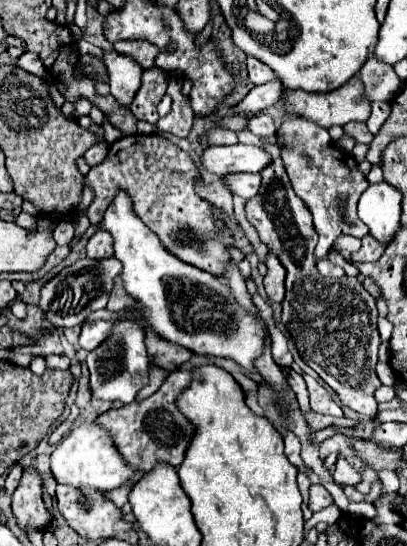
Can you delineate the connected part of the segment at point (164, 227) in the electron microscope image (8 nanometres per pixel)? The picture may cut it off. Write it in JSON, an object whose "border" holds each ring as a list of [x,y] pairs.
{"border":[[[132,134],[132,136],[122,136],[118,138],[114,144],[110,144],[106,158],[92,166],[90,172],[84,176],[84,186],[92,188],[94,192],[94,200],[88,206],[88,218],[90,224],[98,224],[108,208],[108,204],[112,202],[116,190],[126,190],[132,196],[134,202],[134,210],[140,216],[140,220],[158,234],[160,242],[164,244],[164,248],[172,254],[176,254],[176,258],[198,266],[210,274],[220,274],[224,270],[224,264],[230,260],[228,254],[228,246],[232,244],[228,230],[224,226],[222,220],[218,220],[216,216],[212,216],[212,206],[208,206],[196,192],[192,186],[192,180],[198,176],[198,168],[192,164],[192,160],[188,158],[186,152],[182,152],[174,142],[170,142],[166,136],[160,134]]]}

